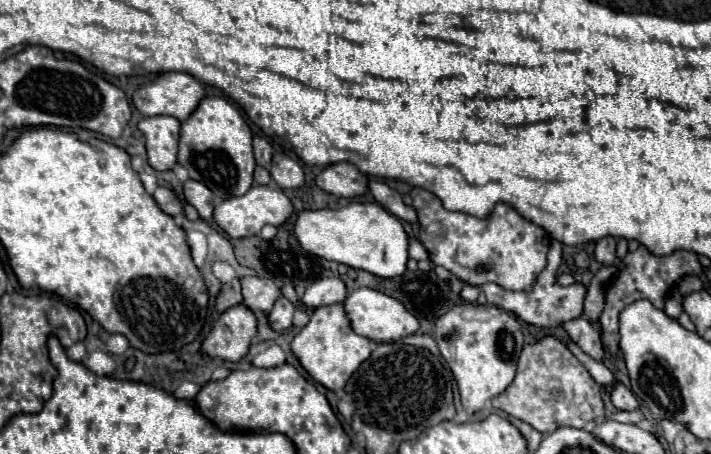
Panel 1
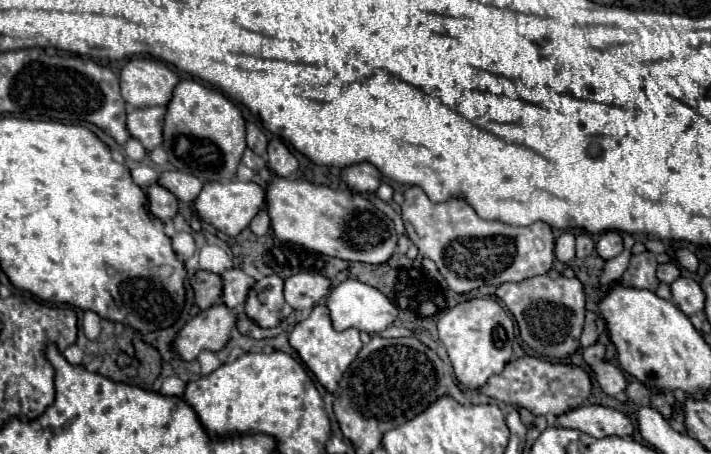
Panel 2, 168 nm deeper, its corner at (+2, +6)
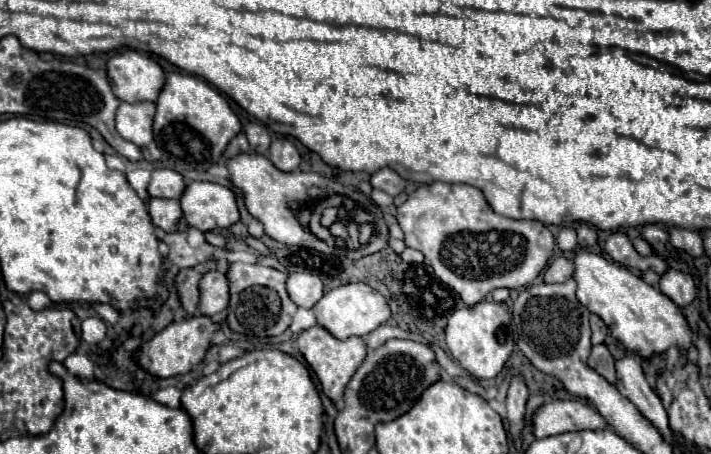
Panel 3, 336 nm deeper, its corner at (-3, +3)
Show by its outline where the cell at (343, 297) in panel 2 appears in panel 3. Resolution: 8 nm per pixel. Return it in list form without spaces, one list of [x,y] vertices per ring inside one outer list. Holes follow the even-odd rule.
[[[347,283],[337,289],[327,291],[323,295],[323,299],[319,299],[319,303],[315,303],[313,313],[317,317],[317,325],[327,329],[335,339],[347,339],[351,335],[363,337],[391,317],[385,297],[365,283]]]

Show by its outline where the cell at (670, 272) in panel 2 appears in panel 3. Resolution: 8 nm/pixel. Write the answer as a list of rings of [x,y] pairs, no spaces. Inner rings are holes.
[[[621,231],[617,233],[611,233],[609,239],[605,241],[605,251],[609,253],[609,257],[617,263],[621,263],[623,267],[631,269],[631,271],[655,271],[657,275],[663,275],[667,271],[667,263],[657,257],[657,255],[649,255],[649,257],[643,257],[635,251],[633,243],[629,241],[629,237]]]

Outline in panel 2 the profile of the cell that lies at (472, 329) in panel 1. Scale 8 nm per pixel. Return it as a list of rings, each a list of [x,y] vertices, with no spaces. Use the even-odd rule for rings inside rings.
[[[472,298],[450,308],[438,320],[438,336],[446,346],[458,382],[466,390],[480,390],[490,376],[502,372],[516,340],[512,318],[494,298]]]

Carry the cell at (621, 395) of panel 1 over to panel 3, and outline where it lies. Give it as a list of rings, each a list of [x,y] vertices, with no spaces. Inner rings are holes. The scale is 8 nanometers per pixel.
[[[593,345],[589,355],[589,367],[603,375],[609,383],[615,383],[615,359],[605,345]]]

